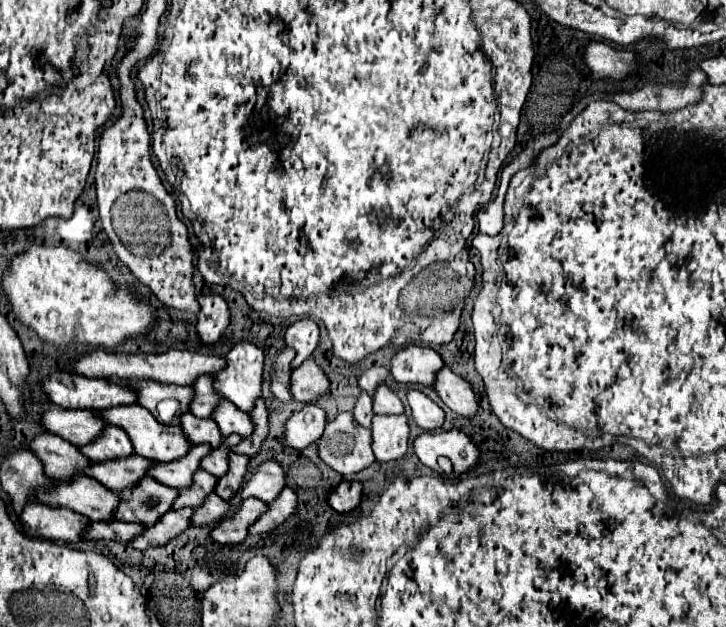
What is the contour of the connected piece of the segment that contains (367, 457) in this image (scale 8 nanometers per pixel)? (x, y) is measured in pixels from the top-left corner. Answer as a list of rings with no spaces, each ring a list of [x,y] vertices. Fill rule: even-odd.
[[[351,412],[339,414],[327,422],[323,436],[317,442],[319,458],[341,476],[351,476],[375,462],[371,450],[371,432],[353,422]]]

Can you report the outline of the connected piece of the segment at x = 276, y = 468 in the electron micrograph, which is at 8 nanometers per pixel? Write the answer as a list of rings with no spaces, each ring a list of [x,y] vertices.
[[[263,462],[239,490],[241,498],[259,498],[261,502],[273,502],[273,498],[285,488],[285,470],[277,462]]]

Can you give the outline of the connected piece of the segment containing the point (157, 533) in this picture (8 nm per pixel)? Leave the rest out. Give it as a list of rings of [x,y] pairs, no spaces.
[[[181,508],[181,510],[165,512],[155,526],[145,528],[143,534],[133,538],[131,546],[137,548],[137,550],[147,550],[151,546],[167,544],[171,538],[175,538],[177,534],[181,534],[189,526],[191,512],[193,512],[191,508]]]

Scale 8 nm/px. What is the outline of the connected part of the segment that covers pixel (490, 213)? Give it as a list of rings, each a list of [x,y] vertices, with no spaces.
[[[501,178],[501,186],[497,190],[497,196],[491,204],[487,204],[481,212],[477,212],[477,220],[479,220],[479,232],[487,234],[487,236],[495,236],[501,232],[503,228],[503,198],[505,198],[507,186],[505,186],[505,178]]]

